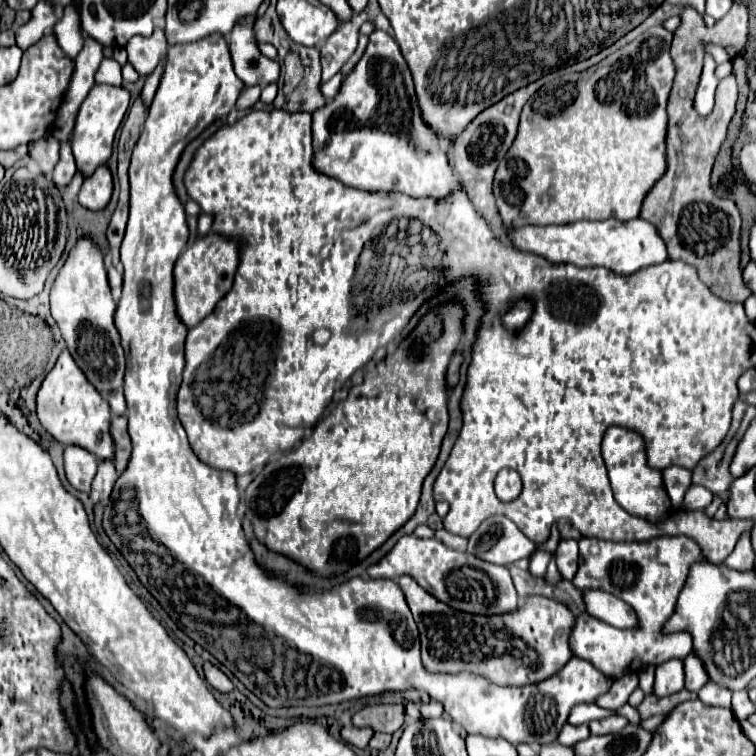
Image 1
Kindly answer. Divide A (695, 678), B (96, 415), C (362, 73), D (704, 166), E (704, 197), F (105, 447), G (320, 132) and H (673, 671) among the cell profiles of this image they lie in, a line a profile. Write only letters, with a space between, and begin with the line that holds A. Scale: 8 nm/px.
A
B F
C G
D E
H

